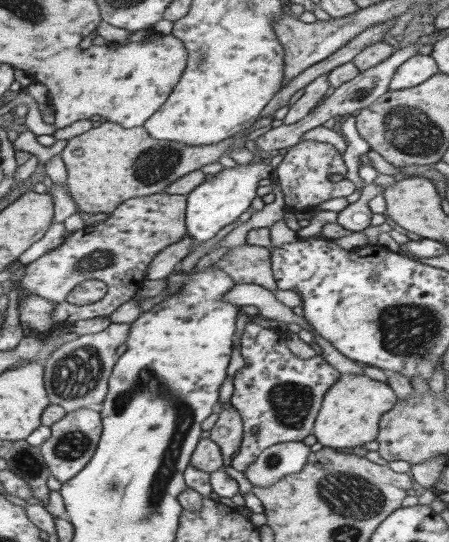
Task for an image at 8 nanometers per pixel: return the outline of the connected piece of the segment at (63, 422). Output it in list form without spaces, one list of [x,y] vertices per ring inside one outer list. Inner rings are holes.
[[[83,407],[70,413],[65,412],[64,417],[49,428],[50,436],[41,443],[39,452],[50,476],[62,484],[74,478],[92,457],[101,434],[101,417],[98,408]]]

